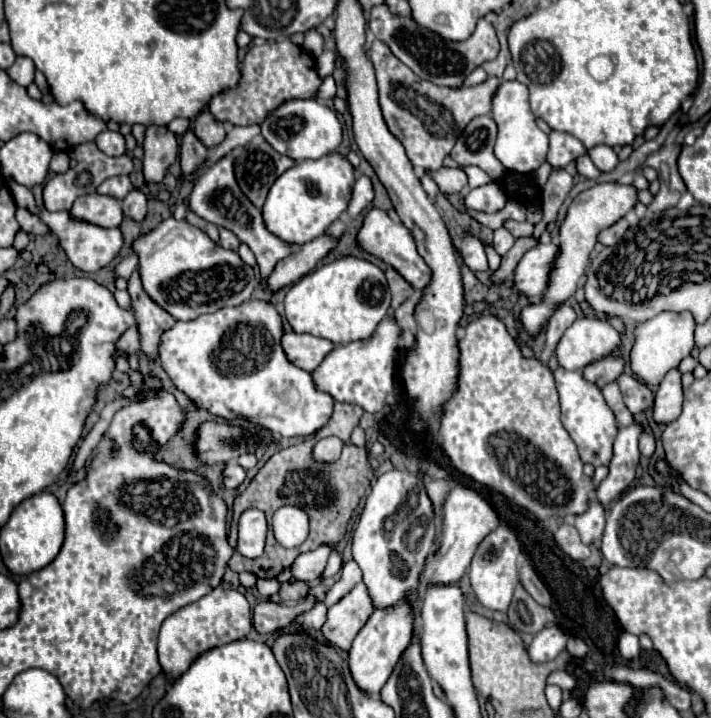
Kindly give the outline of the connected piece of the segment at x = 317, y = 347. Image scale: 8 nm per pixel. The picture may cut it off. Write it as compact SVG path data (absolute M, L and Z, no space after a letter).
M290 331L290 333L284 333L282 347L284 347L288 359L296 367L312 373L336 345L322 337Z

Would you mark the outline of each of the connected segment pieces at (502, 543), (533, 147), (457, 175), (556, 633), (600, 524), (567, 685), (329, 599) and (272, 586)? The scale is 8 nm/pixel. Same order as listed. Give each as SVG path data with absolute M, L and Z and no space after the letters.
M498 525L478 545L476 555L472 557L472 565L470 565L468 575L470 575L472 589L484 607L494 609L494 611L508 611L508 605L512 601L512 593L518 585L518 569L516 569L518 555L520 555L518 539L506 525Z
M504 81L492 101L492 117L498 125L498 139L496 139L494 155L502 161L502 165L508 171L518 171L518 173L536 171L546 161L548 135L536 125L536 117L530 111L526 85L522 85L520 81Z
M442 167L442 169L436 171L436 173L430 173L430 177L438 183L438 187L440 187L440 191L442 191L444 195L448 195L448 193L458 193L458 191L462 191L462 189L466 187L466 183L468 183L468 177L466 177L464 171L460 171L460 169L448 169L448 167Z
M544 627L540 633L534 635L528 653L530 659L534 663L544 663L544 661L552 661L558 657L558 653L562 653L566 649L566 641L568 641L568 633L564 633L558 627Z
M590 501L590 507L586 509L586 513L574 519L574 525L586 545L592 545L602 539L604 523L606 523L606 513L598 501Z
M554 671L554 673L550 673L550 677L548 677L548 685L558 685L562 691L566 691L566 689L574 689L576 681L574 681L574 677L572 677L570 673L566 673L566 671Z
M354 561L344 563L342 567L342 577L336 581L336 585L330 587L330 591L326 593L326 605L334 605L338 603L346 593L350 593L350 589L354 589L354 585L358 585L362 581L362 571Z
M258 579L256 589L258 589L258 593L260 593L264 599L270 599L270 597L278 595L280 583L278 583L276 579Z

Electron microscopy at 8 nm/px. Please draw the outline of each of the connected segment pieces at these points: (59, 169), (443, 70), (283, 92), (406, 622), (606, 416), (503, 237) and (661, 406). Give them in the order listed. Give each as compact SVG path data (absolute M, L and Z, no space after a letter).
M58 151L58 153L54 153L54 157L52 157L50 171L54 171L54 173L66 173L66 171L68 171L68 163L70 163L68 153Z
M380 3L370 11L370 21L368 21L368 29L374 33L374 37L378 37L380 41L384 41L392 53L404 63L408 65L420 79L432 81L434 85L442 85L442 87L452 87L458 89L462 87L464 79L476 69L480 67L484 61L492 61L498 55L498 37L494 27L486 21L480 19L474 33L470 35L470 39L454 43L454 41L446 41L442 37L438 37L432 31L426 31L422 27L416 25L416 21L412 17L394 17L390 13L390 9Z
M290 39L280 43L264 43L262 47L252 47L240 69L242 77L236 87L224 89L216 97L212 97L208 109L210 113L222 121L232 125L254 125L262 123L266 115L278 109L282 103L290 99L312 99L316 93L316 69L314 57L306 53L302 47L294 45Z
M402 599L394 607L376 609L370 615L368 623L356 635L350 655L348 655L348 665L350 665L352 677L360 689L372 693L372 691L380 691L384 687L390 673L394 671L394 665L398 663L398 657L402 657L406 647L412 643L414 631L416 631L414 607L406 599Z
M558 367L554 371L554 381L556 381L556 389L560 395L560 407L562 407L562 425L564 429L570 433L570 437L574 439L580 459L584 463L592 463L594 467L598 465L608 465L612 453L612 443L618 431L618 423L616 417L612 413L612 409L606 405L602 391L586 381L582 377L582 371L568 371Z
M500 227L500 229L494 231L494 239L492 239L492 243L494 243L494 249L496 249L498 255L504 255L504 253L514 245L514 241L516 241L516 239L512 237L512 233L510 233L508 229Z
M670 369L656 389L654 399L654 421L656 423L670 423L682 411L682 385L680 385L680 371Z

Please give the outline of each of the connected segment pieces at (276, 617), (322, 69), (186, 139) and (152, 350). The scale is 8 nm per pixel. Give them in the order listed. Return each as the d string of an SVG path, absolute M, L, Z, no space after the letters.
M306 595L304 601L300 601L298 605L294 607L286 607L286 605L278 605L274 601L260 601L256 607L254 607L254 613L252 613L252 623L254 623L254 629L262 635L268 635L268 633L274 633L282 627L286 627L294 617L306 613L306 609L312 609L316 605L316 597L314 595Z
M324 49L324 53L316 59L316 69L318 75L324 79L328 75L332 75L334 71L334 63L336 63L336 51L334 49Z
M188 129L182 135L180 153L178 153L178 159L180 159L180 165L182 165L182 173L190 175L200 163L206 161L206 155L208 155L208 149L198 141L198 137L194 135L194 131Z
M138 269L128 279L128 293L132 297L132 311L136 315L136 323L138 323L140 337L142 337L142 341L140 341L142 351L150 359L156 359L160 335L166 329L170 329L176 323L176 319L170 317L170 313L166 313L160 305L154 305L154 301L150 301L148 293L142 289Z

